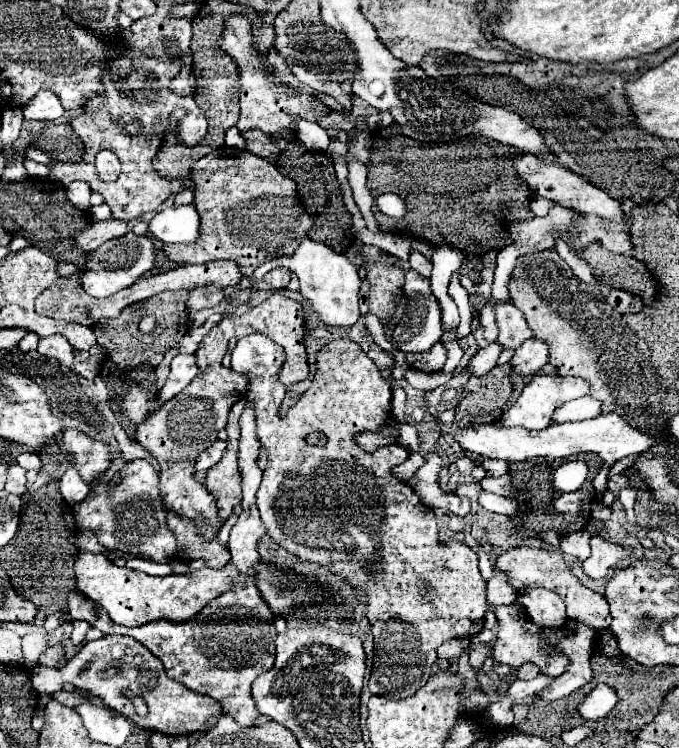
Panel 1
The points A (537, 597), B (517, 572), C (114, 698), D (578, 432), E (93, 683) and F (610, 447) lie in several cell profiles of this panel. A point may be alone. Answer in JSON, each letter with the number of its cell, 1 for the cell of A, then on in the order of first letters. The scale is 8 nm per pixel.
{"A":1,"B":2,"C":3,"D":4,"E":3,"F":4}

